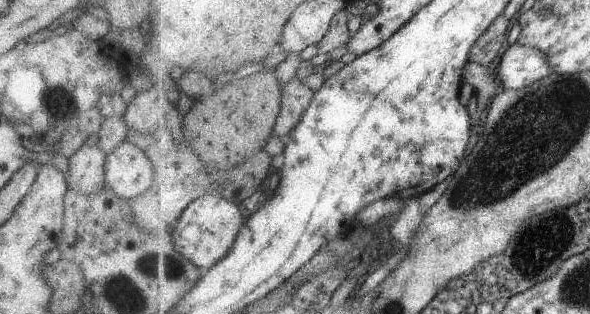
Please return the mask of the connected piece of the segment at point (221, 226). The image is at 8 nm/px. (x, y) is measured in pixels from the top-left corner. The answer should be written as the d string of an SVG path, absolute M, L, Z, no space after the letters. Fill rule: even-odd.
M207 193L199 197L172 229L177 250L197 266L212 269L217 266L236 245L247 220L241 206L219 193Z

